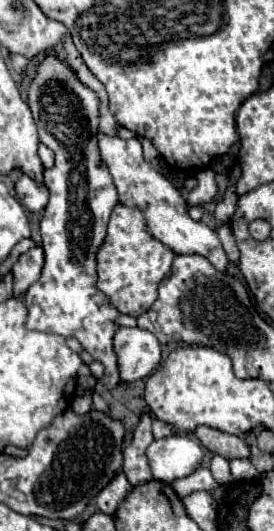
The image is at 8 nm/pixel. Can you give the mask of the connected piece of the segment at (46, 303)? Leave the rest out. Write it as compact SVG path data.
M46 56L30 84L28 98L38 136L56 152L56 164L44 172L44 184L50 192L50 202L40 220L46 264L38 282L24 294L24 304L30 312L26 326L30 330L76 338L94 360L104 364L102 382L106 390L114 390L122 384L112 348L120 312L96 288L96 252L106 238L108 218L118 204L118 194L112 176L100 164L98 96L78 82L64 60Z

